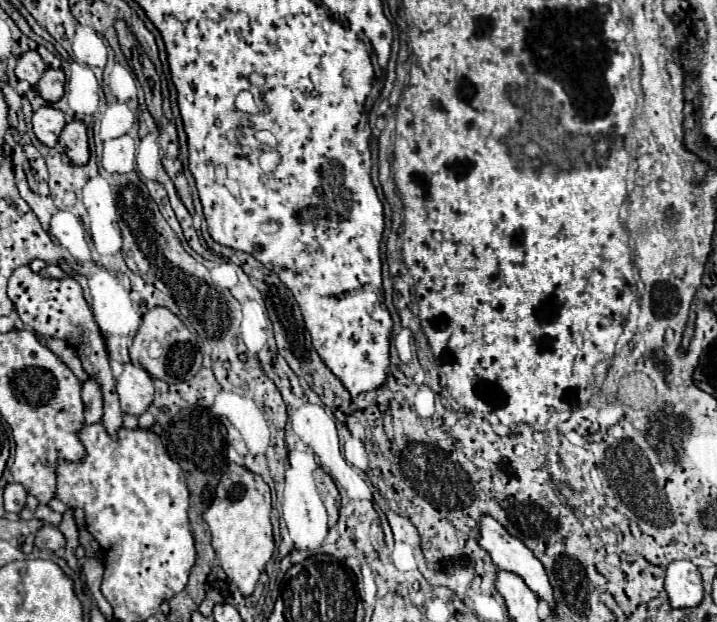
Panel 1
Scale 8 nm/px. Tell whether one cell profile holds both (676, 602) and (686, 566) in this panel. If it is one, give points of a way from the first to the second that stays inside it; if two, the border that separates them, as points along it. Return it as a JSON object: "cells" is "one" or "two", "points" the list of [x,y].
{"cells":"one","points":[[675,582]]}

